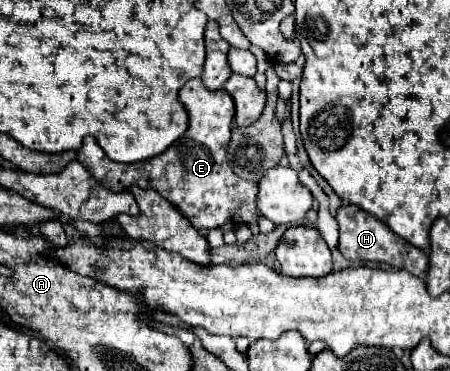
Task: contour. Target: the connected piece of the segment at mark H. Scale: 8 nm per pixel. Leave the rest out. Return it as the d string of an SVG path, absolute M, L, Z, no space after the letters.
M344 204L340 206L336 220L340 224L340 242L338 250L342 252L344 258L348 260L374 260L374 262L384 262L400 270L408 270L410 274L416 274L418 278L426 276L426 266L428 266L428 254L418 250L416 246L408 244L406 240L398 238L382 220L370 216L366 210L354 204Z

